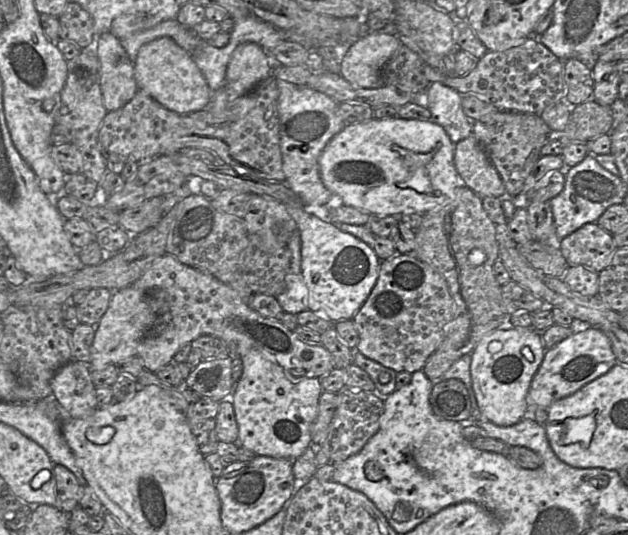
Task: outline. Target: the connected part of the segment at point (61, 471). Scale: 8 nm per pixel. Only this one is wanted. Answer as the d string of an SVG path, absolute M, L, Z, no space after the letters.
M54 465L54 475L56 478L56 507L66 514L70 514L79 507L84 487L78 483L75 475L63 465Z

